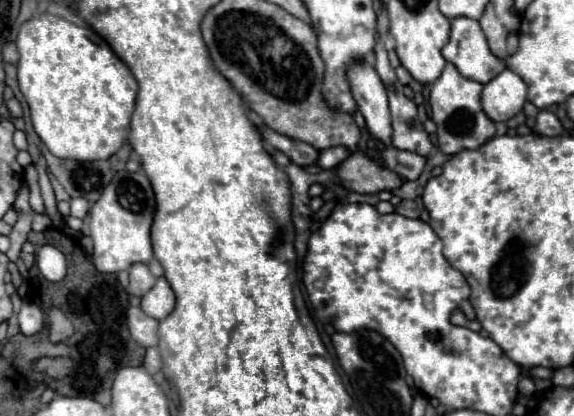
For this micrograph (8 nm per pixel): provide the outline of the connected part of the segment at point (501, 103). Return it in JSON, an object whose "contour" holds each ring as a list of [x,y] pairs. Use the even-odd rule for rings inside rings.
{"contour":[[[504,69],[482,91],[482,109],[492,121],[508,121],[522,111],[528,87],[512,69]]]}

